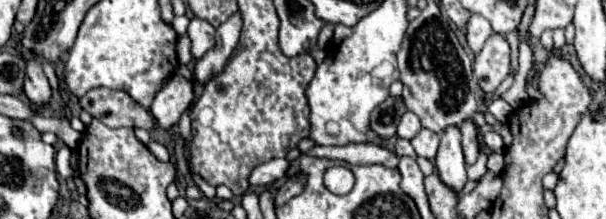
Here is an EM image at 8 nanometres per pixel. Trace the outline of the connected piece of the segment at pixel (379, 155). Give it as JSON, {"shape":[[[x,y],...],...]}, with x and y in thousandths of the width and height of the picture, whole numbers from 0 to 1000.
{"shape":[[[578,653],[568,671],[515,671],[508,689],[508,708],[518,717],[541,717],[541,726],[564,726],[574,735],[581,753],[634,753],[644,772],[657,763],[657,717],[640,689],[637,671],[624,671],[624,662],[601,662],[601,653]]]}

